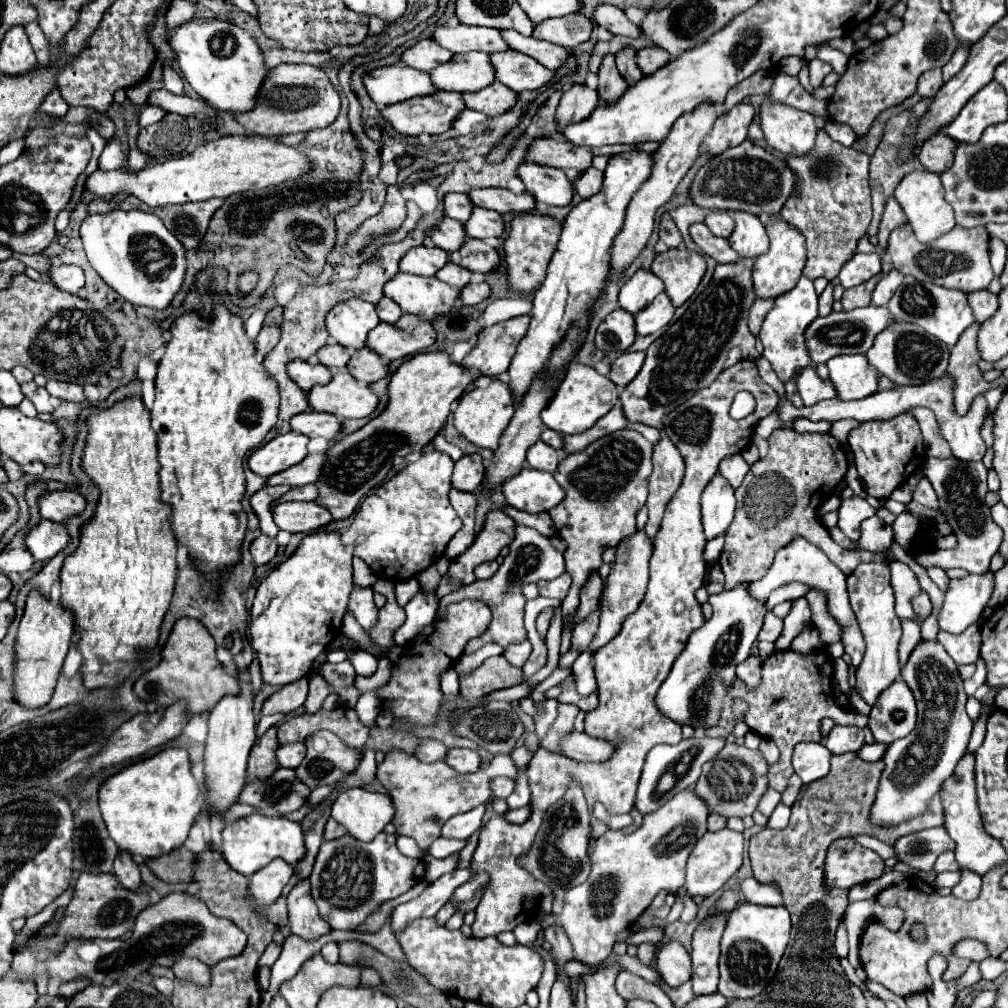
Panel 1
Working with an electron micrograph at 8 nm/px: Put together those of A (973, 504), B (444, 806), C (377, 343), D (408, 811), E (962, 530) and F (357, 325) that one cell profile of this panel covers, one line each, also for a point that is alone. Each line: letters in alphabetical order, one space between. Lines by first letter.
A E
B D
C
F

